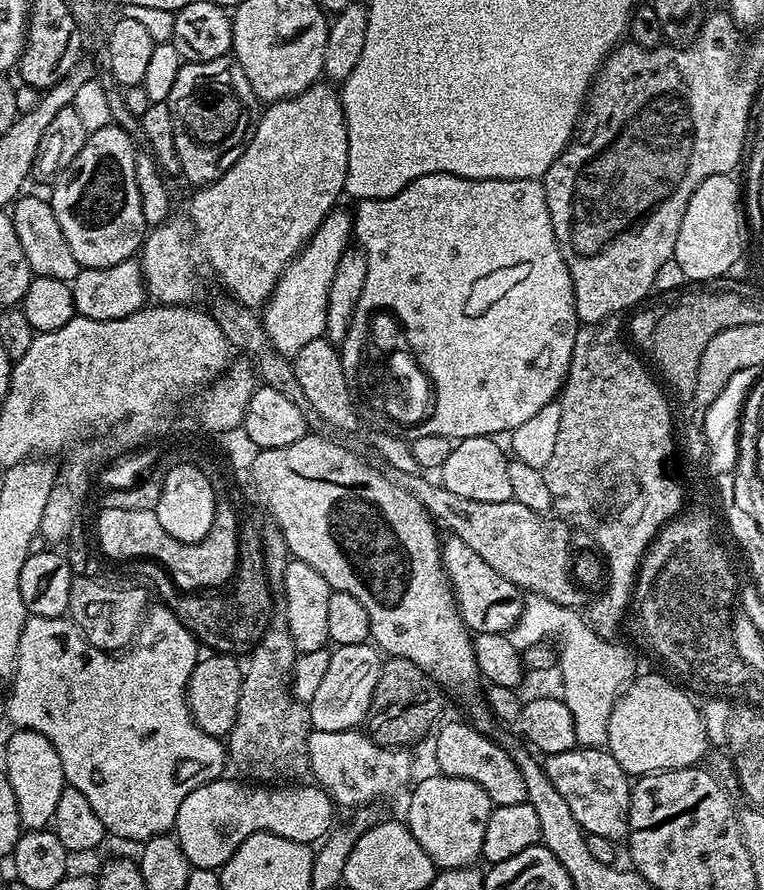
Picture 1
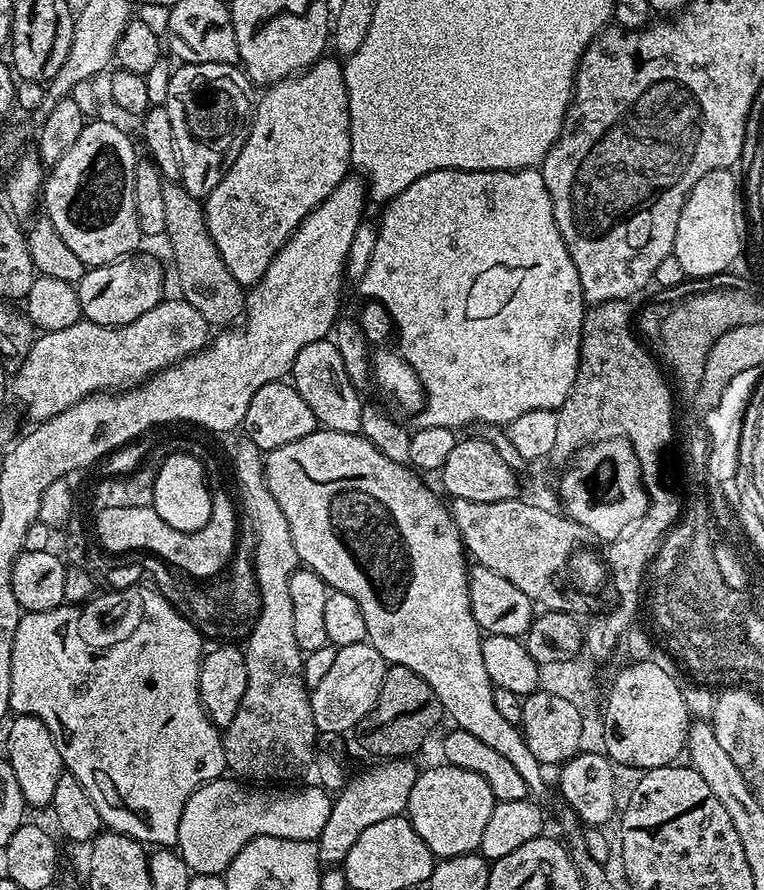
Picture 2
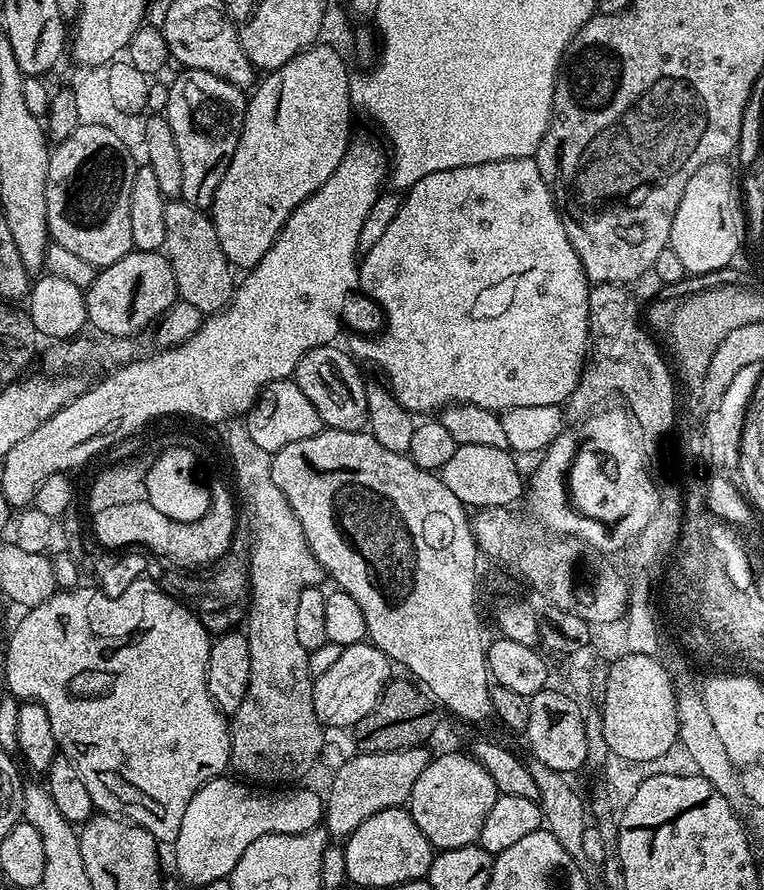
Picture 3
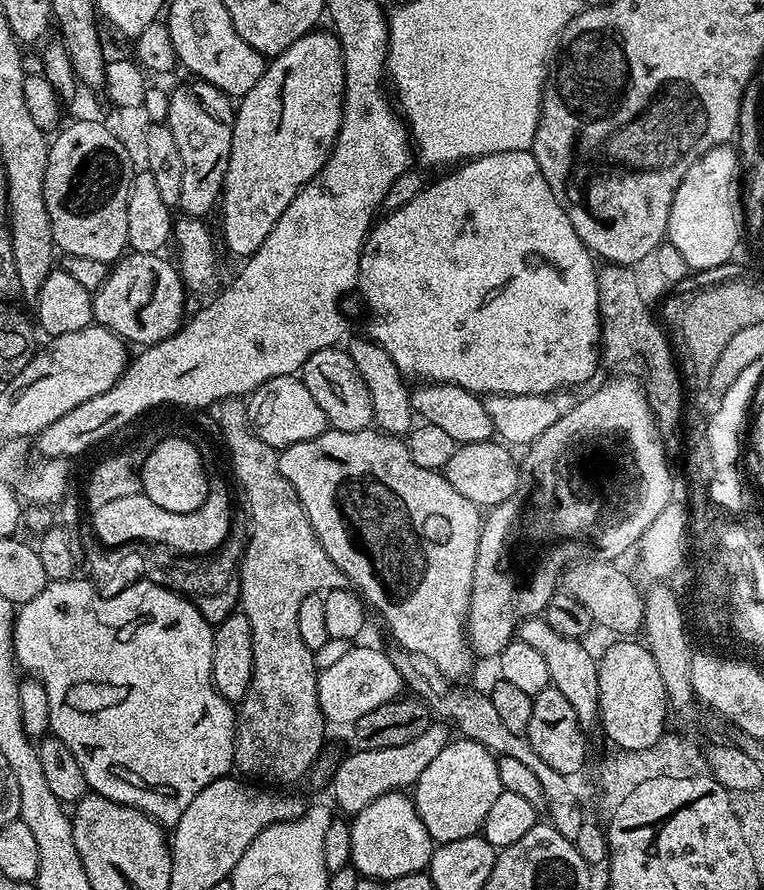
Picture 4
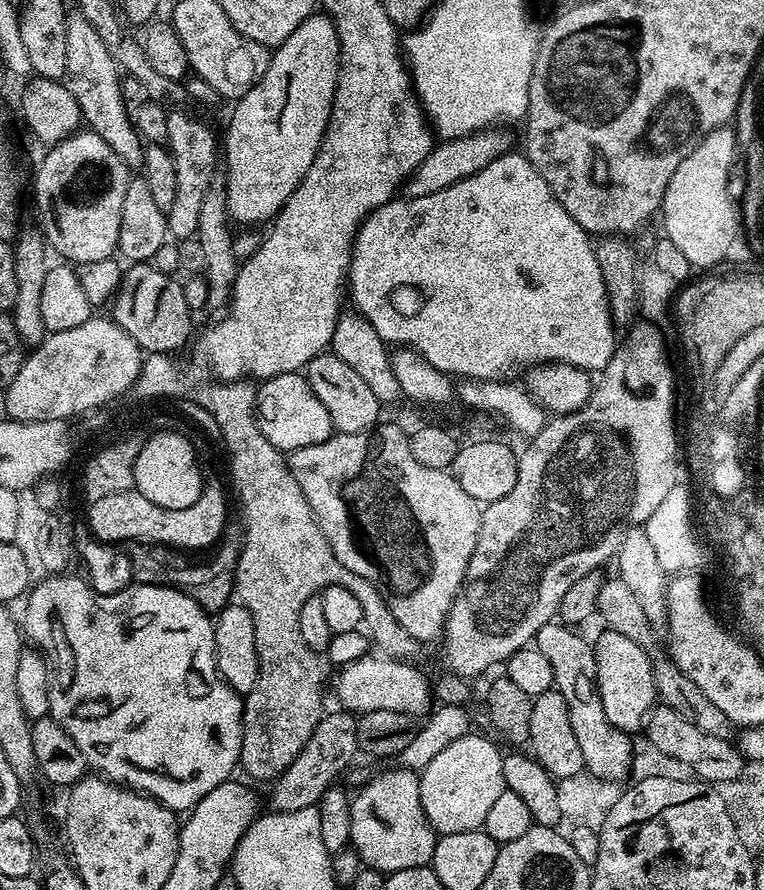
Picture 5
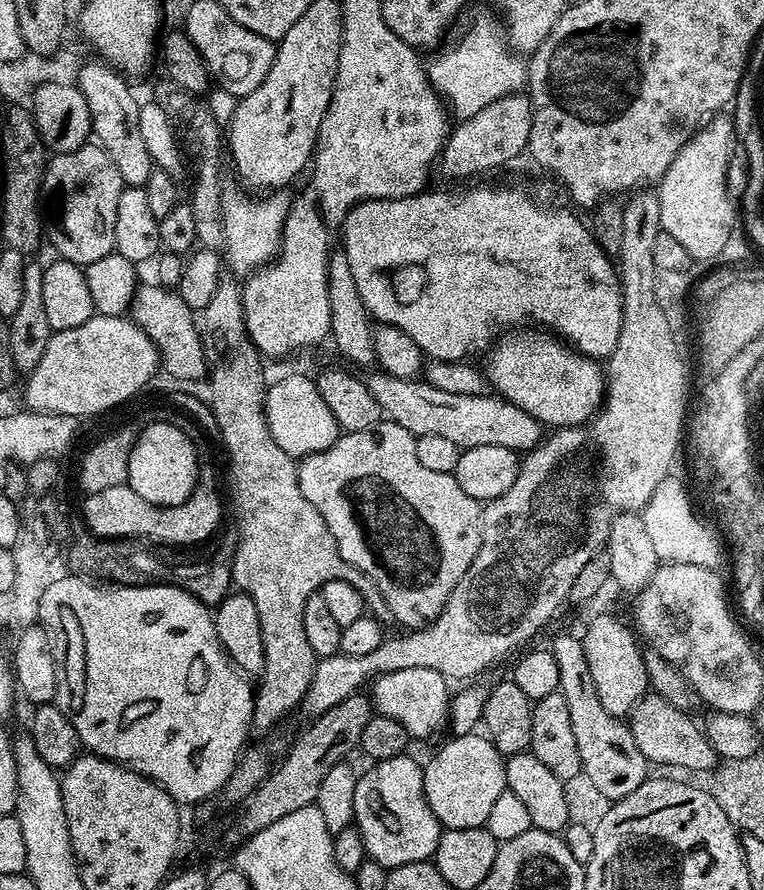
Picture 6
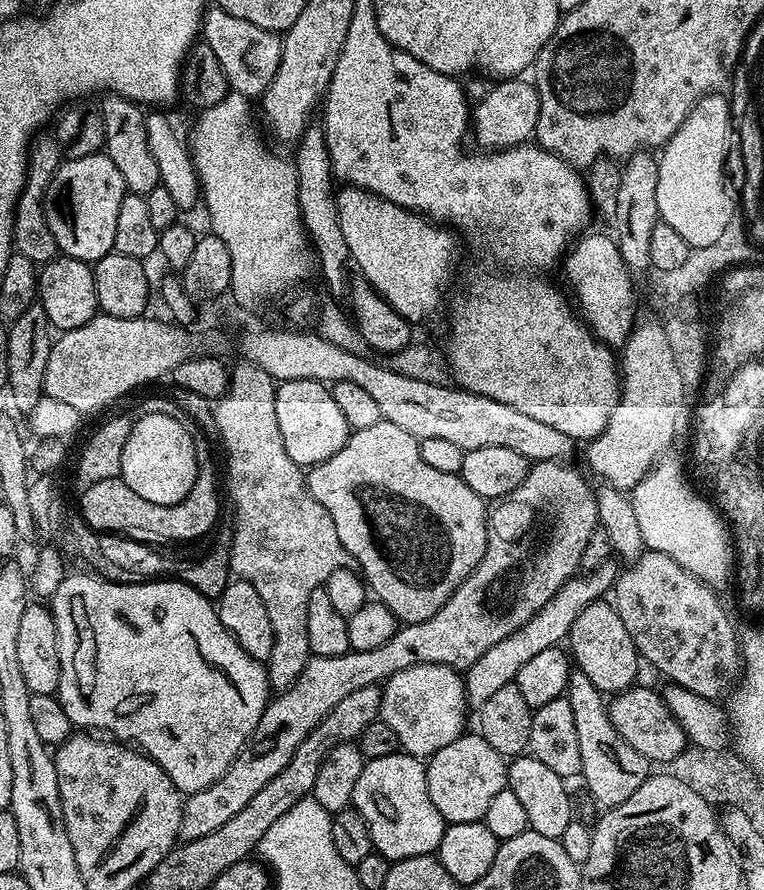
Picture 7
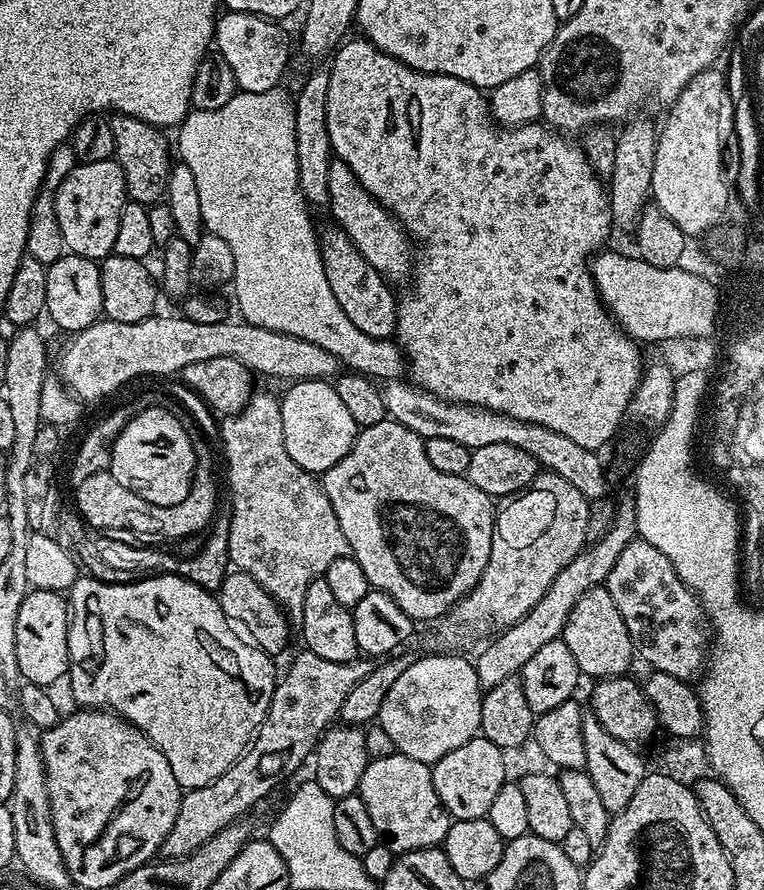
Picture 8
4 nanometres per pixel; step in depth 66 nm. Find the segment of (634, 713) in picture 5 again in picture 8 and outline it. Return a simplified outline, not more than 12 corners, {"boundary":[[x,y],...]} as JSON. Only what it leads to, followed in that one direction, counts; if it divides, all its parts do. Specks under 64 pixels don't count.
{"boundary":[[604,586],[574,602],[562,639],[585,677],[623,676],[631,636]]}

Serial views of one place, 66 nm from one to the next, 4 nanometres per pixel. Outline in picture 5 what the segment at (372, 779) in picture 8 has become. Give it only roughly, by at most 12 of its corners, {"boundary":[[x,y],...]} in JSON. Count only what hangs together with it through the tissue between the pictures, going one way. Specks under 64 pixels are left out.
{"boundary":[[419,775],[351,797],[351,847],[385,874],[429,867],[438,839]]}

